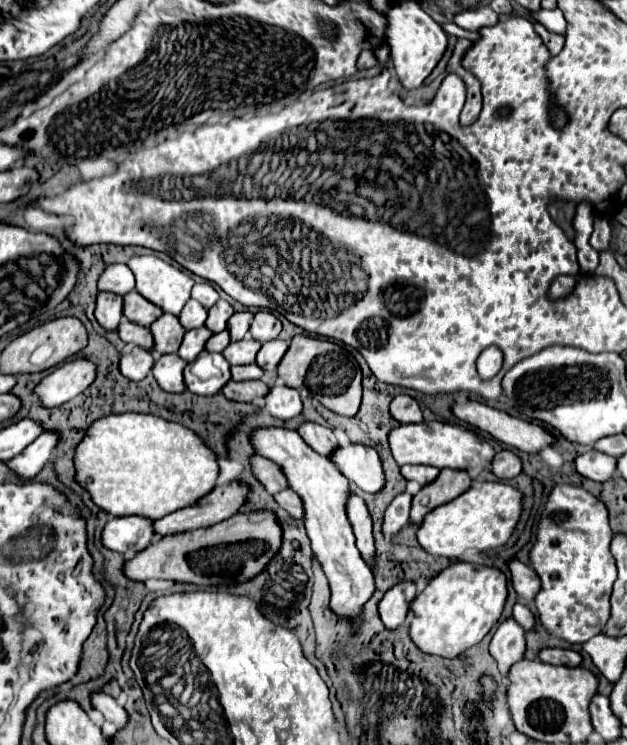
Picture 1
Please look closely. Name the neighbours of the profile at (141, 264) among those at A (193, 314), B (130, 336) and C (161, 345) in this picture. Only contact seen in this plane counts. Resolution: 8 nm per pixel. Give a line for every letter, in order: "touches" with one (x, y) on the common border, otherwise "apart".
A: touches (184, 306)
B: apart
C: touches (170, 313)

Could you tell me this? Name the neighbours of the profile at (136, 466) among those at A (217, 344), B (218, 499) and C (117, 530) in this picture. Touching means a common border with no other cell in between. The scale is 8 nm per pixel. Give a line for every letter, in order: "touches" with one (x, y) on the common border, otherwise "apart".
A: apart
B: touches (184, 507)
C: touches (133, 514)

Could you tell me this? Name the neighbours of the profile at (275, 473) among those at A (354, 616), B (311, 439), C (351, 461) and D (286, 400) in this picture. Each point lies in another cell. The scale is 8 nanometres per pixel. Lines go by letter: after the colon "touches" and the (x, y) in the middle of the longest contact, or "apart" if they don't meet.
A: touches (278, 464)
B: apart
C: apart
D: apart

